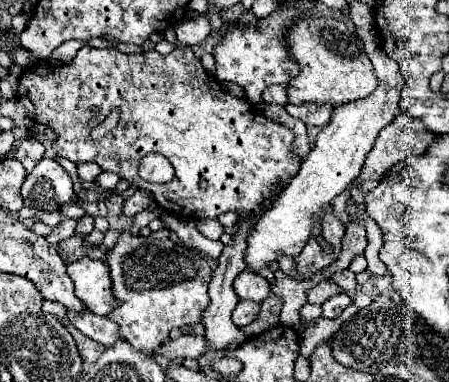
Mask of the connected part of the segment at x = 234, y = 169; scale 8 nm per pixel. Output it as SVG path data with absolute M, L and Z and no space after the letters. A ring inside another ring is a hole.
M85 45L77 51L71 63L53 65L51 61L37 61L29 65L19 79L17 101L25 107L27 115L35 123L47 125L57 135L57 139L53 139L53 149L59 157L65 157L73 163L93 161L103 171L119 173L131 185L149 191L165 211L193 221L203 217L215 219L231 209L243 219L249 211L261 209L263 201L271 193L271 187L287 183L301 165L293 153L295 133L263 117L261 111L251 107L247 101L225 91L223 85L203 69L191 47L175 47L163 57L157 51L125 55L113 47L95 49ZM115 109L119 111L117 127L105 133L101 139L93 139L91 131ZM147 153L161 153L169 159L175 169L173 181L147 183L139 177L139 161Z

